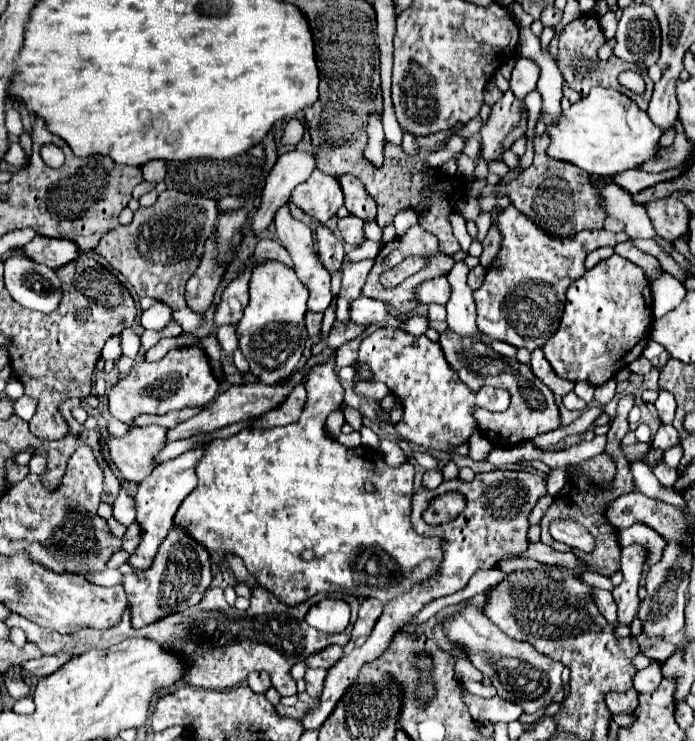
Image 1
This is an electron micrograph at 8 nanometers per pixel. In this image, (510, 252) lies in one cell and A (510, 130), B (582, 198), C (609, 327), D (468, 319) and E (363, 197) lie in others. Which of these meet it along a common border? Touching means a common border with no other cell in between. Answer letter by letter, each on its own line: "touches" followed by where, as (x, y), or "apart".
A: apart
B: touches (548, 233)
C: touches (563, 308)
D: touches (476, 317)
E: apart

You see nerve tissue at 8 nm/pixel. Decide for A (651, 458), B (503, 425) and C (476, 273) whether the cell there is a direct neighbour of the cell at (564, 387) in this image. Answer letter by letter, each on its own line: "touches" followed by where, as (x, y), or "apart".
A: apart
B: touches (540, 379)
C: apart

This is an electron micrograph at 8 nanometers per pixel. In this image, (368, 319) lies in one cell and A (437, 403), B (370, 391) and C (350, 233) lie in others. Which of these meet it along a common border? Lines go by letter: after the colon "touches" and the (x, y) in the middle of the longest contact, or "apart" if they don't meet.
A: touches (392, 329)
B: apart
C: apart

